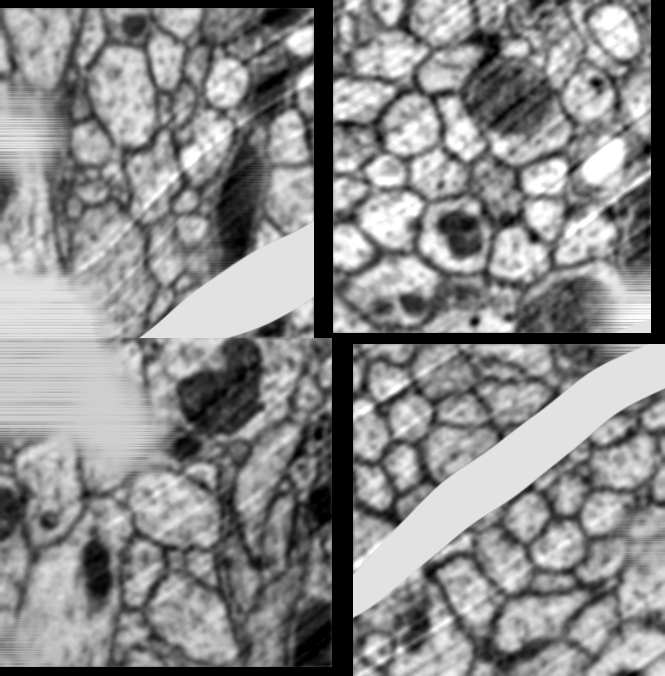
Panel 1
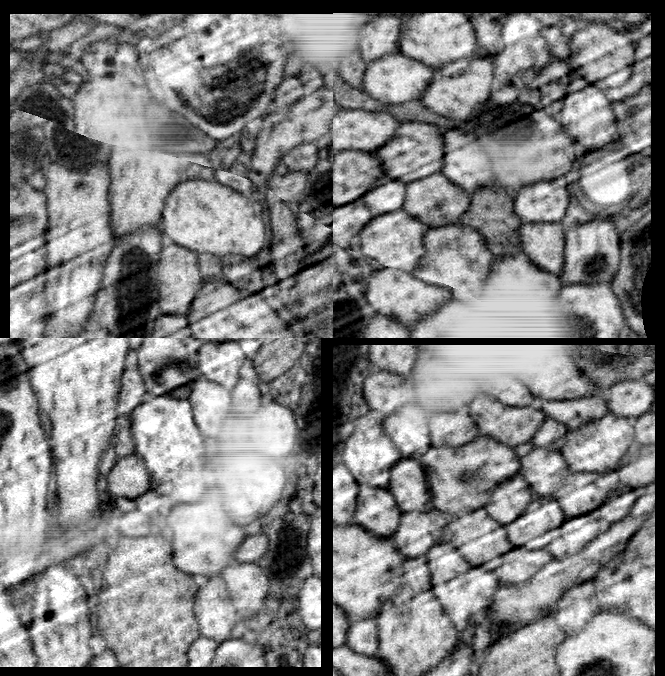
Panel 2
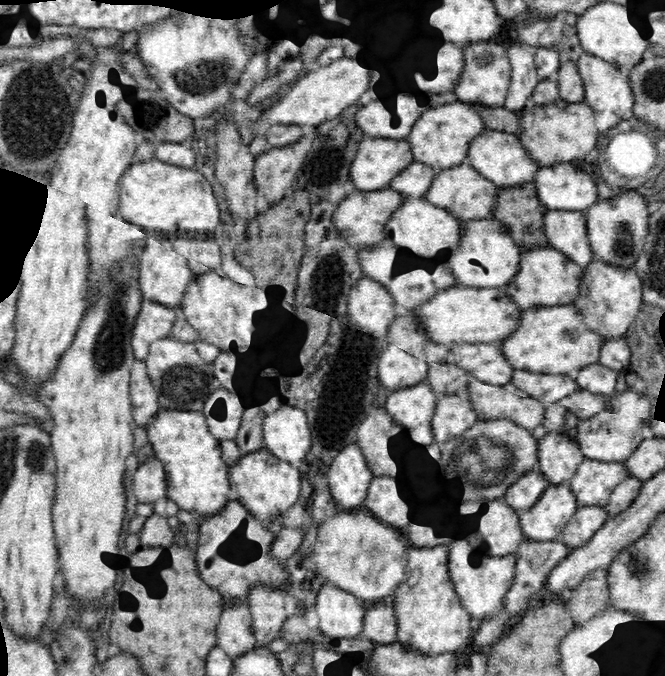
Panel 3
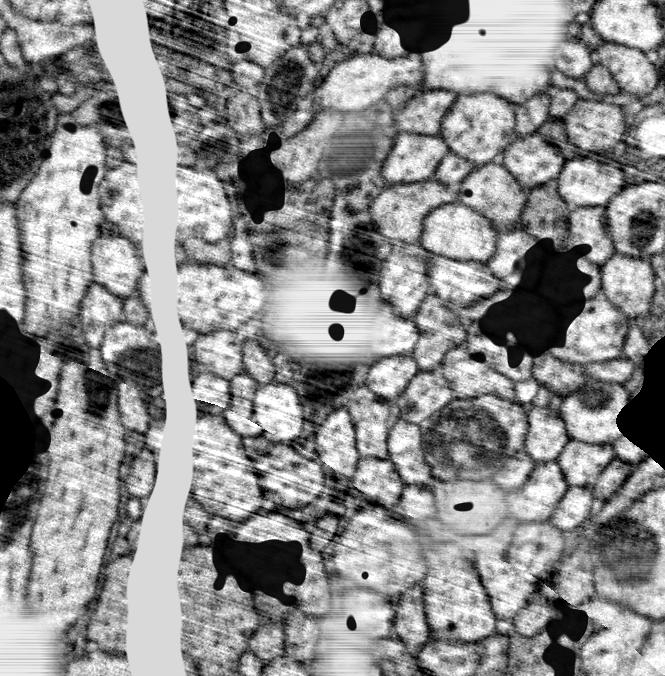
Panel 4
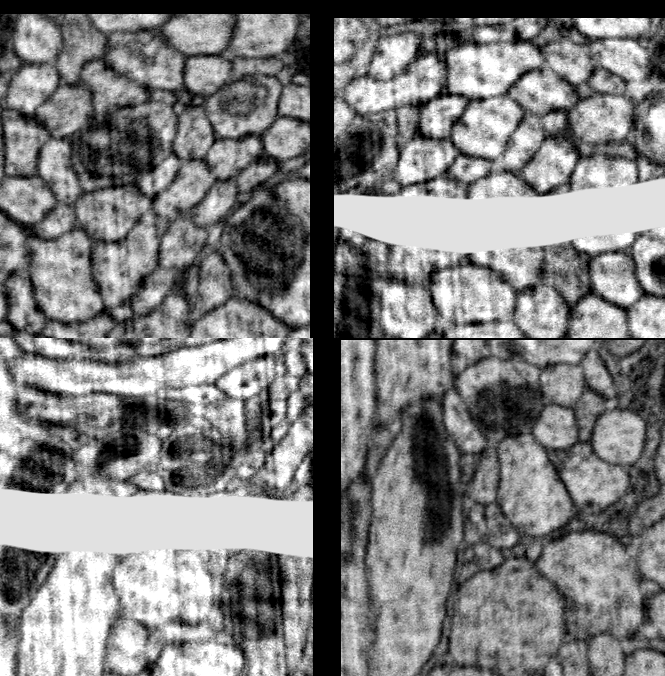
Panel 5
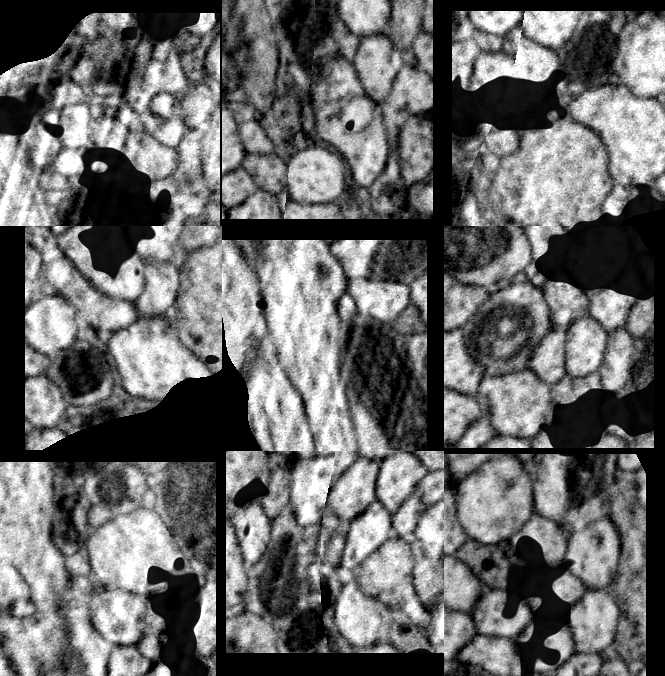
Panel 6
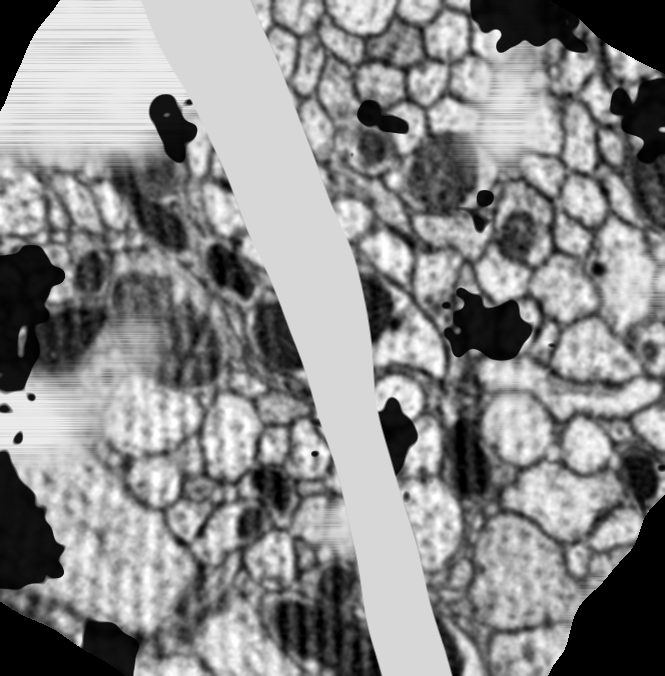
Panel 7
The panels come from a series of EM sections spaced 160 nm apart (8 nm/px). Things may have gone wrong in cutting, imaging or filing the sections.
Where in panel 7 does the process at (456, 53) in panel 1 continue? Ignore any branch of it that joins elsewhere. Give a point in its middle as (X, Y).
(298, 5)

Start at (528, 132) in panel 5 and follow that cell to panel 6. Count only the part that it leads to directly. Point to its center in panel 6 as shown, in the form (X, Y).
(439, 522)

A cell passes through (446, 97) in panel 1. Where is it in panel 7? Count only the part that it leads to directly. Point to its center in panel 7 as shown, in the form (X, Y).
(350, 49)

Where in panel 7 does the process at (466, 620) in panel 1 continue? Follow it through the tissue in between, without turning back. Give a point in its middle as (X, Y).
(619, 261)

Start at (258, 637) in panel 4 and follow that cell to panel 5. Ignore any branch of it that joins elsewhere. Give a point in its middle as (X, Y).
(573, 656)

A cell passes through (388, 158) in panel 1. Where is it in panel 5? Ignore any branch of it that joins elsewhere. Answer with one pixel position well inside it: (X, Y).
(465, 170)

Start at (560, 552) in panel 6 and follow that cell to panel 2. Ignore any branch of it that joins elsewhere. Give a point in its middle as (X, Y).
(544, 244)

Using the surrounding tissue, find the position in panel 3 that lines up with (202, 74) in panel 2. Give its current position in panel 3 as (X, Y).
(193, 61)

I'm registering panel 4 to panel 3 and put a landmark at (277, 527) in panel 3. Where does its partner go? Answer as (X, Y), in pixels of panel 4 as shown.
(299, 528)

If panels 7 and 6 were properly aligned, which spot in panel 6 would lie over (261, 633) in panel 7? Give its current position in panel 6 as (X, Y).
(338, 356)

